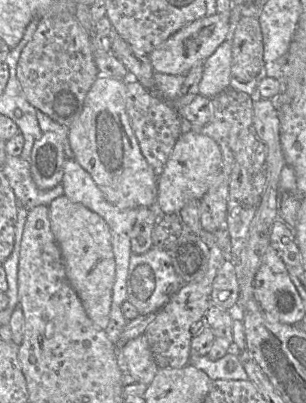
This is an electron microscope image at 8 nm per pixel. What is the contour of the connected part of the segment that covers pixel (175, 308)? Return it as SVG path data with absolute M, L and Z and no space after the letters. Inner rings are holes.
M211 247L209 251L208 267L201 280L182 284L170 301L157 312L155 320L148 326L143 335L147 338L149 349L159 369L183 368L189 363L192 334L191 326L203 320L211 304L210 294L212 283L217 270L224 262L222 251L218 247Z

